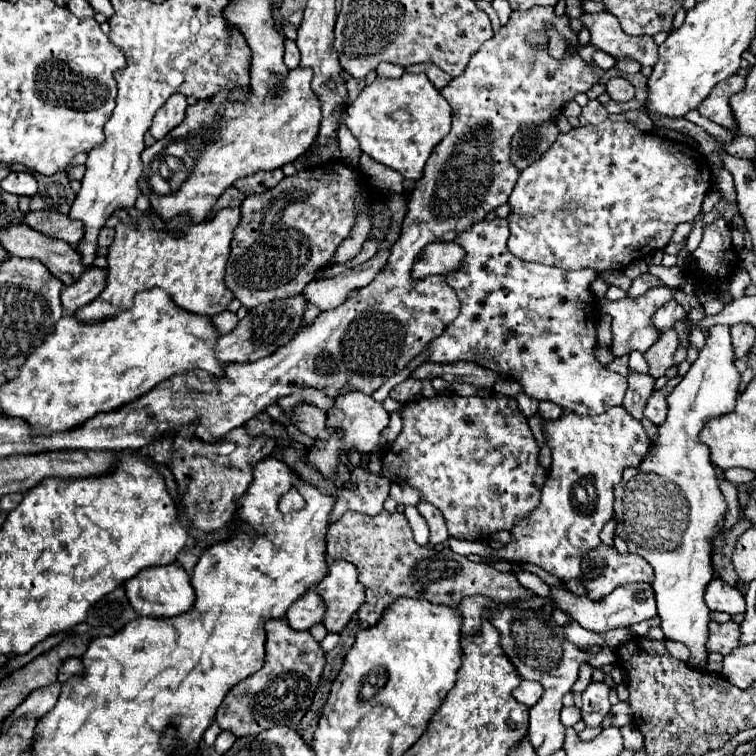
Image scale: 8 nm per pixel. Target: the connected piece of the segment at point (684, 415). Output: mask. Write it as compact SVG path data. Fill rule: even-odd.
M716 325L716 329L708 331L706 343L690 371L668 395L668 415L666 421L658 425L658 437L652 441L652 449L638 467L628 467L622 475L636 477L636 473L652 473L652 477L664 477L664 481L672 481L672 485L684 493L684 501L688 501L688 529L684 529L684 537L680 537L680 549L672 549L672 553L656 553L656 549L628 545L628 551L644 557L654 569L652 589L658 601L658 617L666 639L684 643L690 649L690 665L700 669L704 669L708 661L704 645L708 641L710 609L704 603L704 589L712 581L710 541L724 527L728 505L718 487L718 477L710 463L708 447L698 443L698 433L708 419L732 413L738 397L738 385L740 373L734 367L730 327Z

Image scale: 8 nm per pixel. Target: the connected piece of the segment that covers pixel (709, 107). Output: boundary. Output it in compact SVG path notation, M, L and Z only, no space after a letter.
M732 75L720 81L720 85L716 85L716 89L712 89L712 93L700 103L700 109L698 109L700 115L736 133L736 119L734 119L734 113L728 101L734 93L740 93L744 89L744 81L746 79L742 75Z

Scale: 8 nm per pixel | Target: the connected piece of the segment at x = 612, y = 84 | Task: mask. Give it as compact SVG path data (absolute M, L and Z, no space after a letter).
M612 77L606 83L606 93L618 103L634 99L634 87L632 87L632 83L626 77Z

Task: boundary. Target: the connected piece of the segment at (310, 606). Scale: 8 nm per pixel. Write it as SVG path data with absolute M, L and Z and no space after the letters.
M310 589L300 601L292 603L292 607L286 613L286 621L292 629L310 629L312 625L320 623L326 613L324 601L318 597L314 589Z

